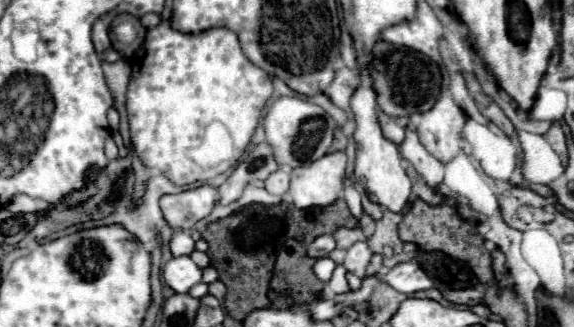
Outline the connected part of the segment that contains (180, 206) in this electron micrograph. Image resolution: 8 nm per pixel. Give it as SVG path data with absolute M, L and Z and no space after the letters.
M199 186L183 190L179 194L165 194L161 198L161 210L167 224L173 230L189 230L195 222L209 216L217 202L217 188Z

